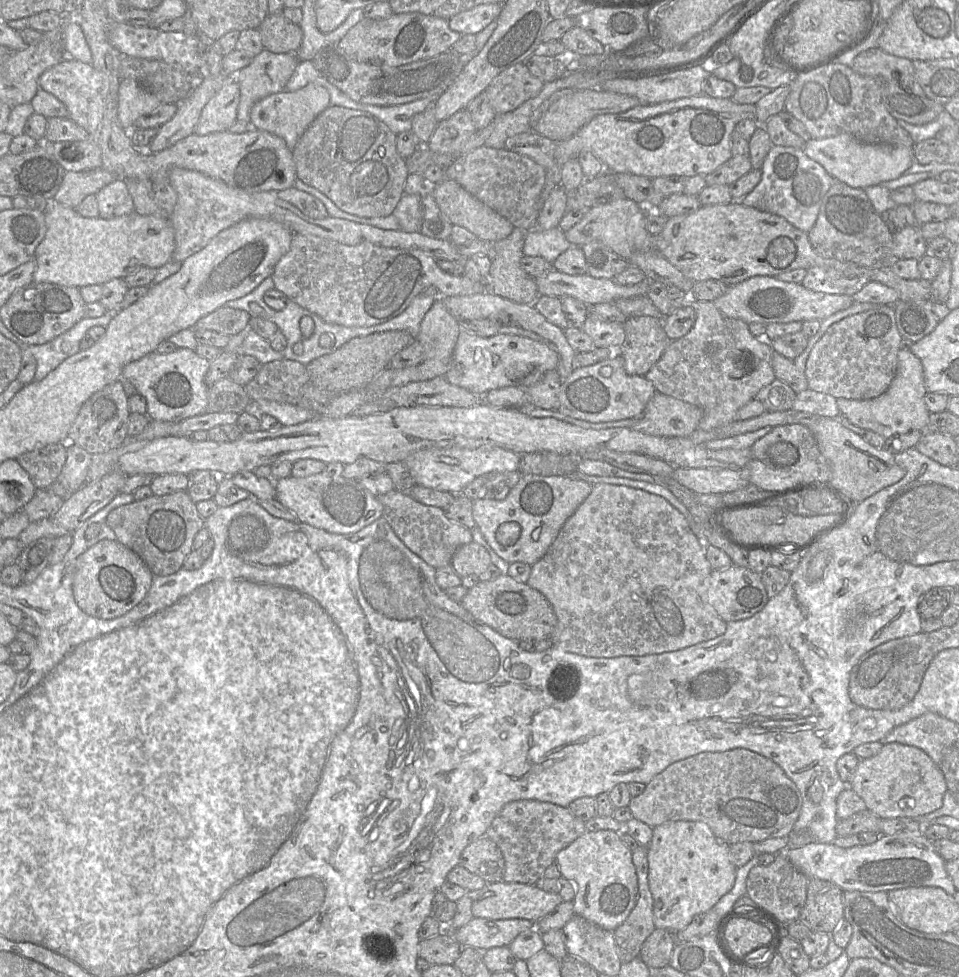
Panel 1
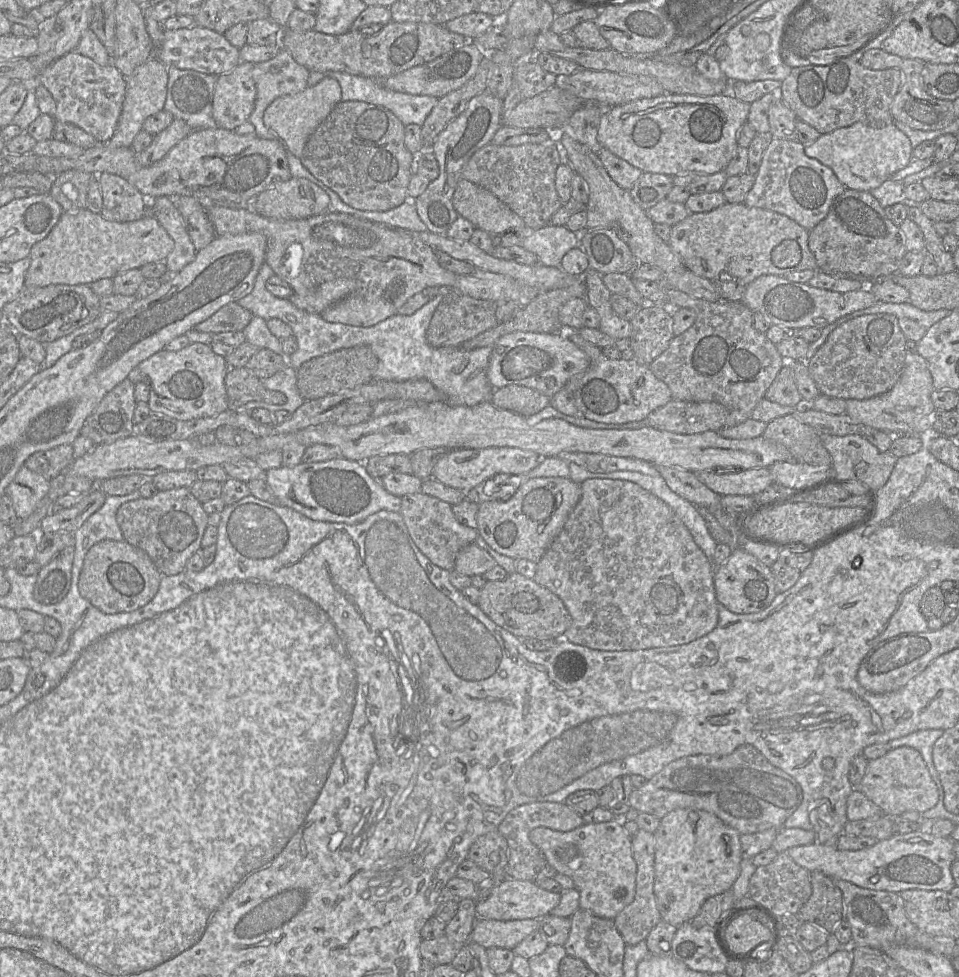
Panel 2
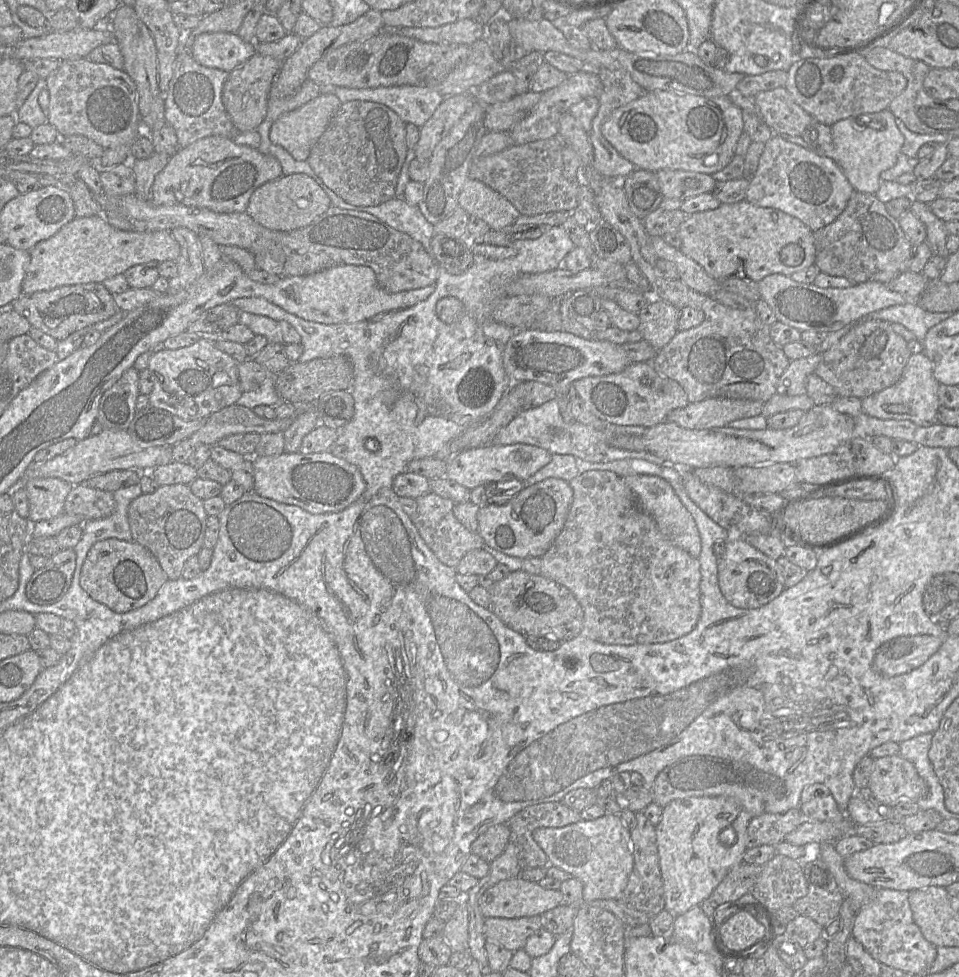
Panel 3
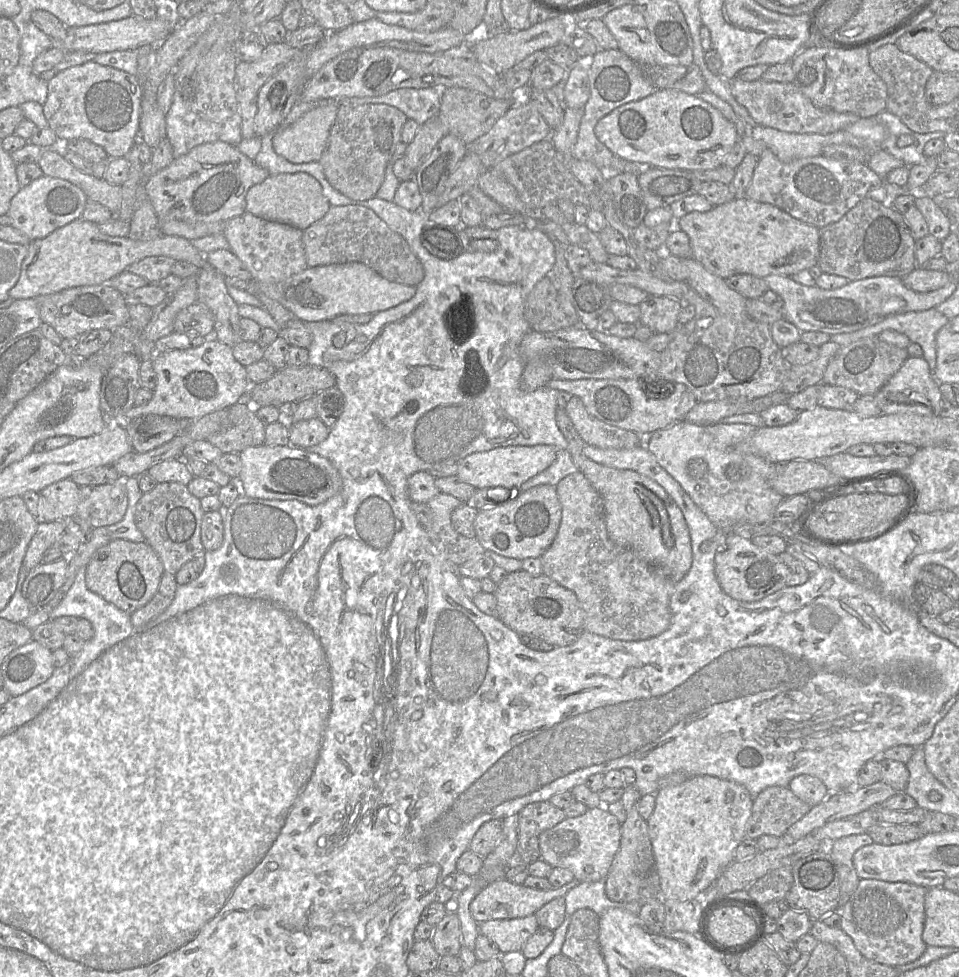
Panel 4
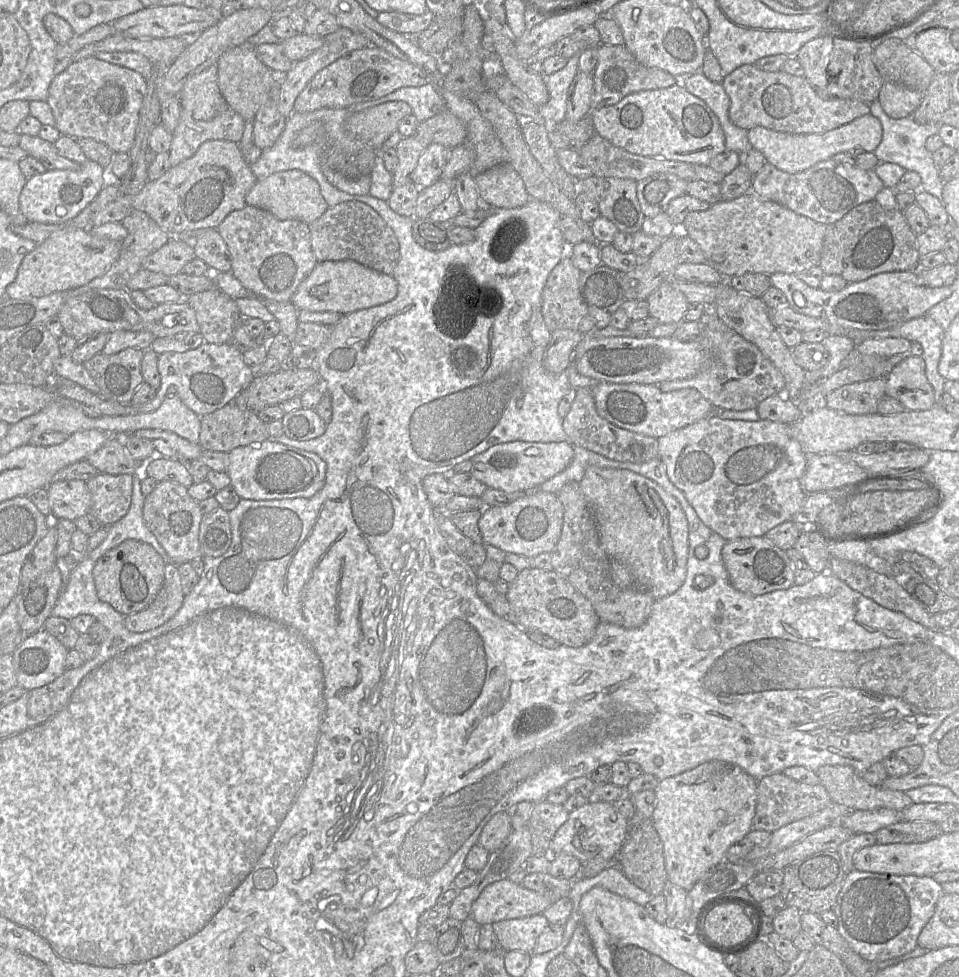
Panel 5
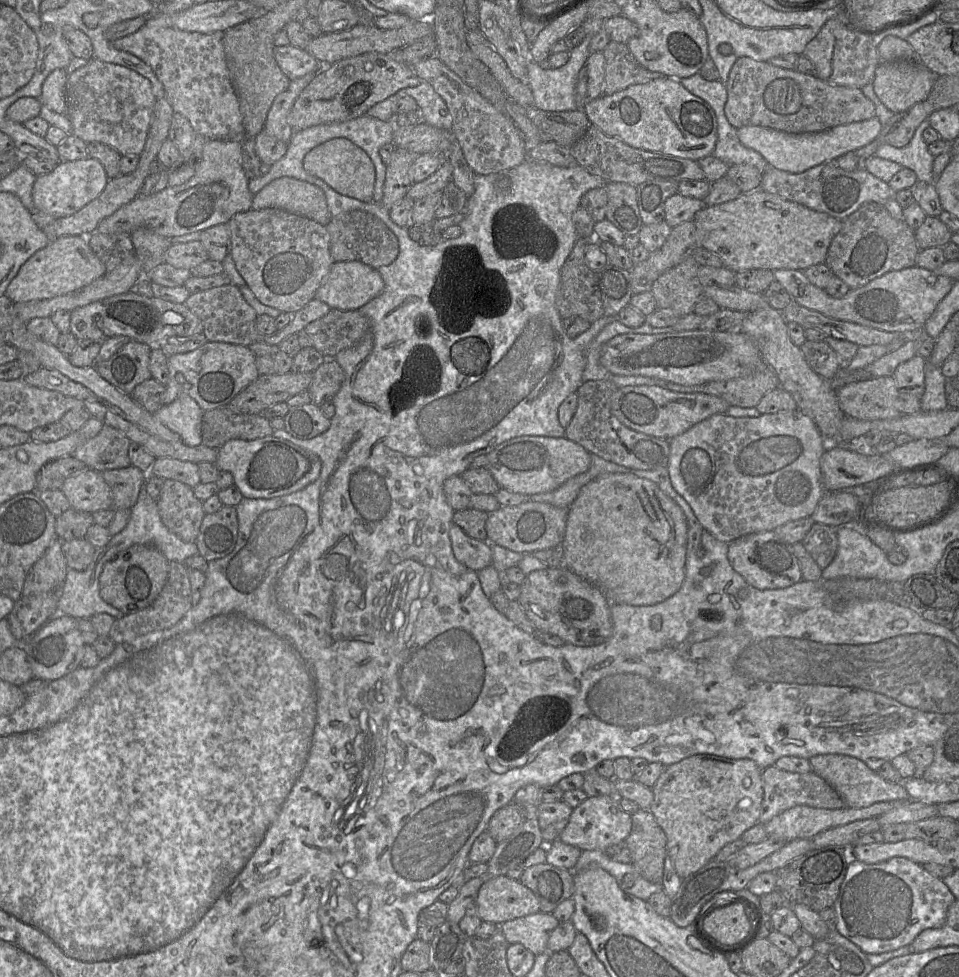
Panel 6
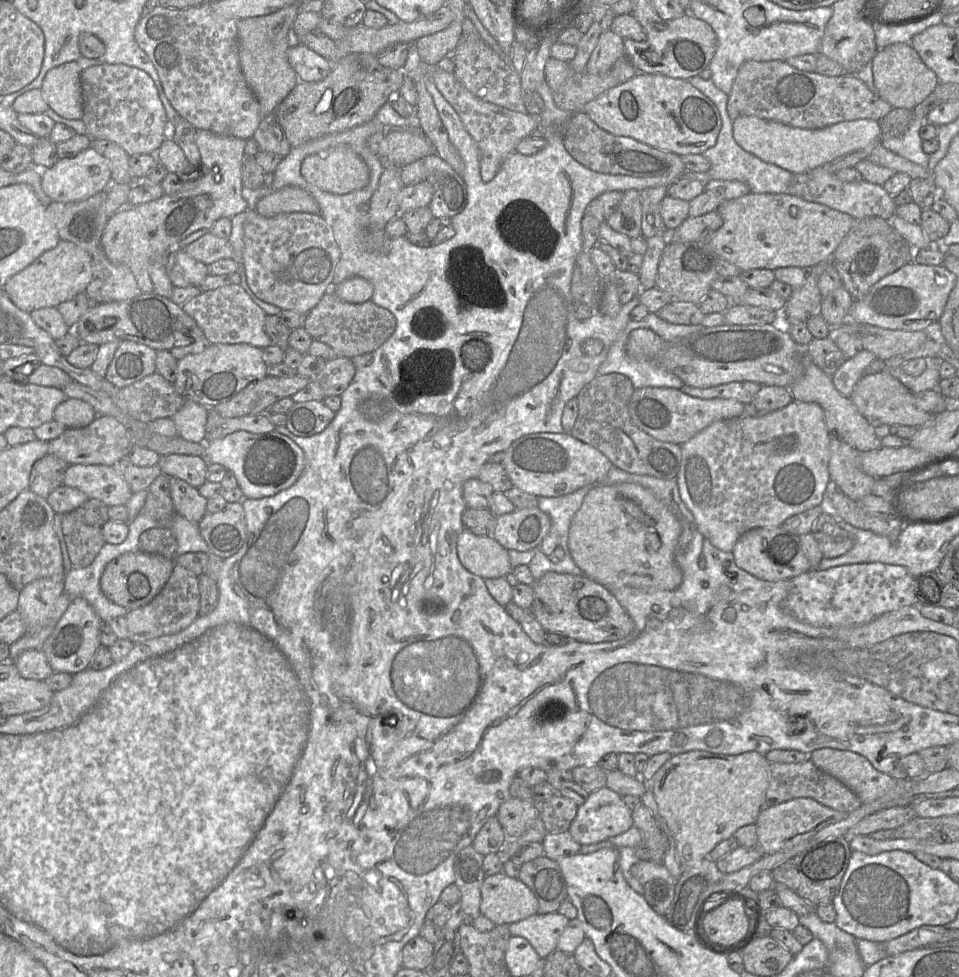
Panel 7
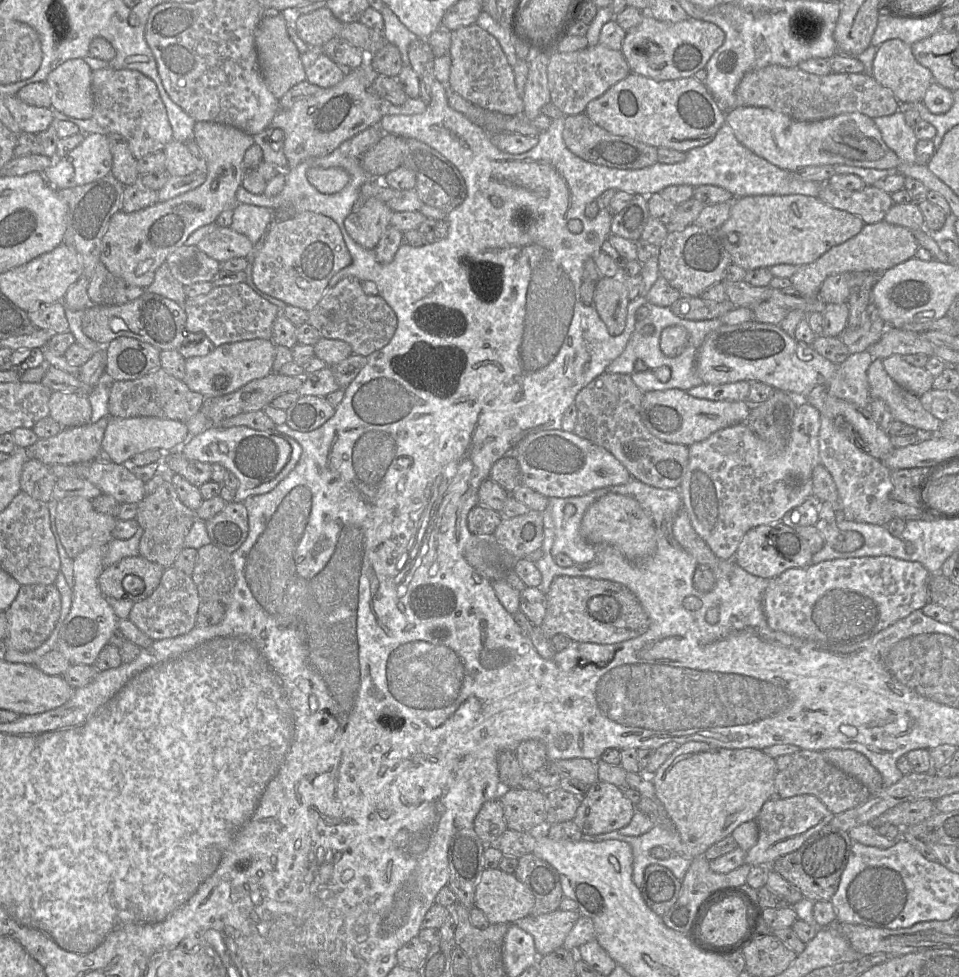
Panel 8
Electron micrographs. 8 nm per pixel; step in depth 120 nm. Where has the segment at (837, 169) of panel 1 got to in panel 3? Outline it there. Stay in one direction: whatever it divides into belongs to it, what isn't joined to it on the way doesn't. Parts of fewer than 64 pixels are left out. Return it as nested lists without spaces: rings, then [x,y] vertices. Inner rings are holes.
[[[888,109],[855,118],[840,120],[831,126],[831,151],[822,156],[832,159],[841,168],[855,191],[875,194],[881,185],[880,174],[893,167],[901,152],[904,136],[896,125],[896,117]],[[869,120],[881,121],[882,129],[869,127]]]

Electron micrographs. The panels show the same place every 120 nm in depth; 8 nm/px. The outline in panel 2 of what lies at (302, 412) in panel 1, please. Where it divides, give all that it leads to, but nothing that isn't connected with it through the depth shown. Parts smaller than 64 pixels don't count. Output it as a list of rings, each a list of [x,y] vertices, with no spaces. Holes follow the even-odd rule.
[[[287,365],[270,378],[262,380],[263,385],[271,391],[278,391],[287,398],[284,404],[269,404],[264,401],[251,401],[241,407],[241,411],[252,411],[262,408],[270,411],[285,410],[294,413],[305,400],[301,397],[297,388],[296,369]]]

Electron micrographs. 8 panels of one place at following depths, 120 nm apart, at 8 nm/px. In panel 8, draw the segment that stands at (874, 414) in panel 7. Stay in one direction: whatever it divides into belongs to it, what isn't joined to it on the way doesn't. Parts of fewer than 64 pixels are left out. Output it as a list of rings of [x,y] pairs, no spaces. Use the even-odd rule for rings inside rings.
[[[875,358],[870,364],[868,382],[871,399],[881,399],[888,406],[894,420],[917,428],[923,435],[937,435],[941,421],[922,406],[920,398],[898,385],[886,372],[882,359]]]

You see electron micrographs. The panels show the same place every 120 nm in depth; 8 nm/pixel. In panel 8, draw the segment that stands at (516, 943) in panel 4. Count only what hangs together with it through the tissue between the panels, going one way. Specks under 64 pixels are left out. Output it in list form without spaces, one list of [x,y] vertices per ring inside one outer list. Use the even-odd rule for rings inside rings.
[[[557,909],[547,914],[530,914],[516,924],[532,935],[537,954],[541,957],[563,946],[566,936],[580,917],[577,910]]]

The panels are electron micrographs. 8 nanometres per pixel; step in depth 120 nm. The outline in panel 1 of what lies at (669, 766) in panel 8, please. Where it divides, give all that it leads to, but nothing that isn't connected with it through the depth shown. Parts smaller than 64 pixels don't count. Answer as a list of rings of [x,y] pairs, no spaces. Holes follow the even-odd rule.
[[[669,821],[653,828],[648,849],[648,882],[653,897],[655,928],[677,933],[685,929],[699,914],[711,910],[734,886],[737,868],[730,860],[730,846],[717,838],[699,821]]]

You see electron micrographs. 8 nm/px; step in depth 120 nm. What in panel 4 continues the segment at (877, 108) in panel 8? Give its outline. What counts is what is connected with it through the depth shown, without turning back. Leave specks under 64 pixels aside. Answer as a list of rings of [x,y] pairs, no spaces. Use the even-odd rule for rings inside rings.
[[[762,79],[731,80],[731,92],[757,125],[797,134],[830,134],[845,130],[860,119],[853,113],[839,113],[817,107],[793,83],[767,82]]]

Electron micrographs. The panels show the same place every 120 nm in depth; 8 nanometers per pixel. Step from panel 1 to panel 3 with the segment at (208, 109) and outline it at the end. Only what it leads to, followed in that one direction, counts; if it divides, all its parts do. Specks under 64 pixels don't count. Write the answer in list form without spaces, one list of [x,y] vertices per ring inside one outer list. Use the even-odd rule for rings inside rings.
[[[255,53],[249,60],[229,73],[222,91],[222,101],[226,112],[239,132],[254,131],[263,122],[268,107],[272,83],[282,62]]]

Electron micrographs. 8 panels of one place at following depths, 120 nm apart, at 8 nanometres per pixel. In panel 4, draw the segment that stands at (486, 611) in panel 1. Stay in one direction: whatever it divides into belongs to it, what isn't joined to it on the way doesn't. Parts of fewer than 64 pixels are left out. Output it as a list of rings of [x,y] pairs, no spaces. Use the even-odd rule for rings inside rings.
[[[524,570],[509,573],[497,584],[493,594],[497,601],[497,618],[519,635],[536,636],[555,647],[564,647],[573,644],[585,632],[586,613],[576,595],[544,574],[531,575]]]

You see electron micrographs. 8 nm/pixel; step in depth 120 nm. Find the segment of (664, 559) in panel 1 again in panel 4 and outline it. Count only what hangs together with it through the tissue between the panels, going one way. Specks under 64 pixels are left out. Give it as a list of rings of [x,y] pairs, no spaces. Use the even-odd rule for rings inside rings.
[[[580,471],[564,477],[556,486],[562,508],[561,523],[551,546],[540,557],[542,574],[571,590],[586,613],[585,630],[613,640],[640,641],[656,637],[671,623],[670,599],[676,583],[633,549],[613,542],[606,529],[600,494]]]

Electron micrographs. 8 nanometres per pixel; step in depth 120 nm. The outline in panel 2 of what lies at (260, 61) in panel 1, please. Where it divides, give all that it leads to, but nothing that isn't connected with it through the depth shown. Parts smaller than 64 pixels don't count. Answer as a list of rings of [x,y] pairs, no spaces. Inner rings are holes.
[[[281,50],[269,61],[254,65],[252,75],[257,93],[248,122],[254,126],[256,136],[278,140],[276,134],[263,122],[264,111],[275,99],[304,91],[308,87],[309,74],[310,71],[298,64],[285,50]]]

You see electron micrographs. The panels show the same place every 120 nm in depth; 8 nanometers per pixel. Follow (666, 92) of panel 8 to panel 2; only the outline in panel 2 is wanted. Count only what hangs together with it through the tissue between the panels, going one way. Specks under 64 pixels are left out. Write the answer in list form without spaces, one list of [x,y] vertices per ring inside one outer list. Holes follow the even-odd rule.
[[[664,93],[607,108],[597,139],[601,147],[643,173],[674,177],[685,173],[713,175],[724,171],[738,147],[737,133],[747,122],[750,104],[731,94],[716,96]]]

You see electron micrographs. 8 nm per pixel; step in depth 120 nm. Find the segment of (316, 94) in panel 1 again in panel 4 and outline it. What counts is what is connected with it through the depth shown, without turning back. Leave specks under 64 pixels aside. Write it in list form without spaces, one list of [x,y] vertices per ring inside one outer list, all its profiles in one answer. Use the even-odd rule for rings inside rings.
[[[328,104],[302,115],[272,140],[274,151],[292,163],[318,161],[327,145],[338,105]]]

